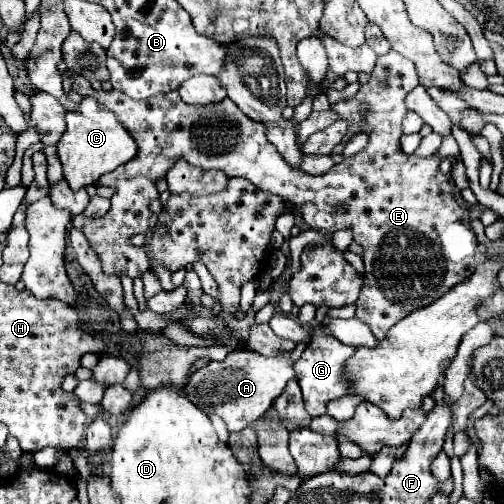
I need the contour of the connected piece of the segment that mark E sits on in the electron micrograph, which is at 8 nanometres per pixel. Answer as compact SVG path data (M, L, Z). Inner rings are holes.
M398 52L378 56L370 80L360 86L358 94L340 100L330 108L340 120L360 122L360 104L370 104L372 112L366 114L366 148L336 164L322 176L308 176L306 172L292 168L280 152L268 144L264 124L248 120L232 100L220 102L218 108L208 104L192 108L190 104L184 104L176 92L134 100L116 90L96 92L86 78L74 76L72 90L82 97L96 98L106 110L114 112L118 122L136 140L138 152L128 164L100 176L97 181L114 190L110 212L98 220L80 214L72 218L72 224L86 234L106 274L132 278L130 238L148 232L148 218L152 214L148 204L158 198L156 180L164 178L176 160L184 158L204 170L222 170L228 176L248 178L254 186L292 202L308 226L326 234L344 228L352 230L356 244L364 248L366 266L364 286L356 302L356 318L368 324L378 340L384 340L398 320L432 304L452 286L468 280L474 268L486 260L486 254L482 258L476 236L470 228L468 210L458 206L450 178L438 170L440 160L434 156L408 156L400 148L402 120L408 112L404 96L414 86L418 86L418 76L410 60ZM382 78L388 80L386 88L380 86ZM216 110L218 114L212 118L212 124L210 116Z

